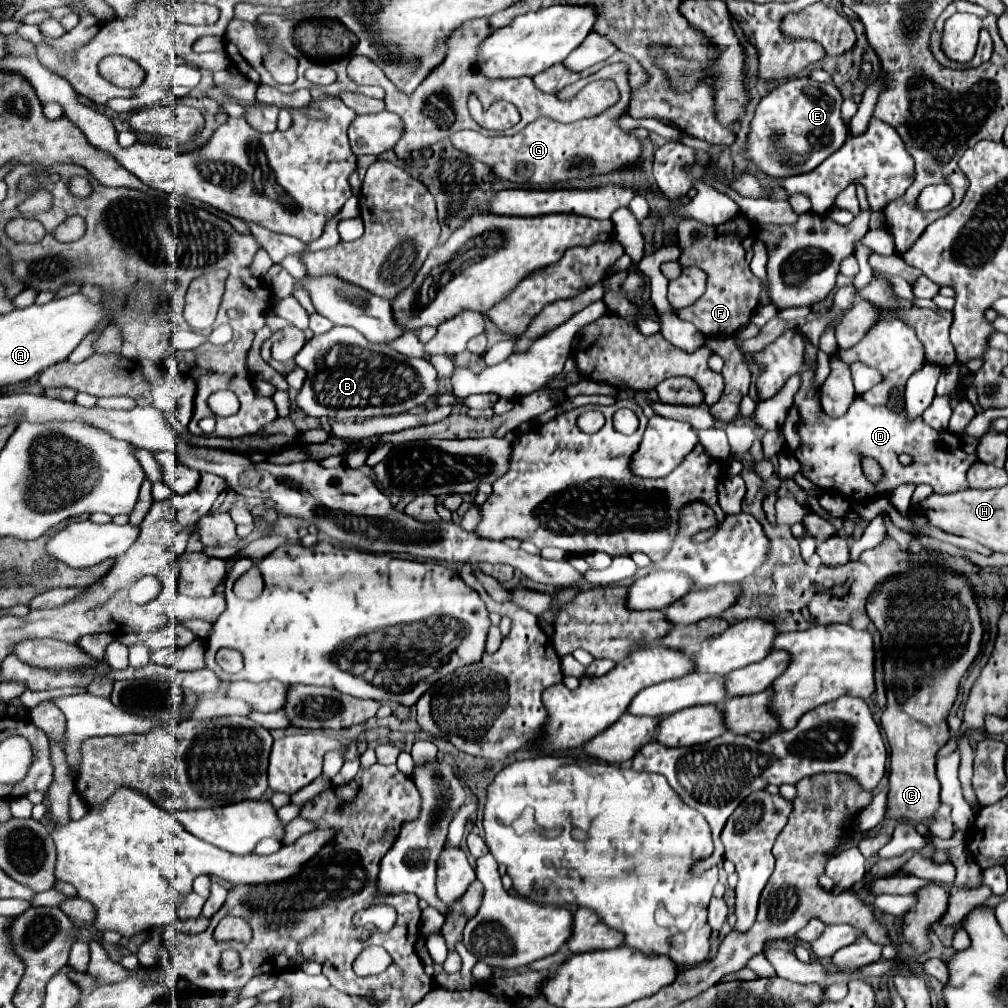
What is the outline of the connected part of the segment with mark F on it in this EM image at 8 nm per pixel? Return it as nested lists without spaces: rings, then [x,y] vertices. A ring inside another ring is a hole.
[[[736,213],[730,221],[722,225],[704,225],[700,223],[700,237],[698,221],[680,221],[678,223],[678,247],[682,249],[680,263],[682,265],[696,265],[707,275],[706,293],[686,309],[672,309],[676,317],[694,323],[694,327],[704,337],[716,335],[732,335],[738,327],[744,327],[758,307],[758,297],[762,293],[762,281],[750,271],[750,257],[752,257],[752,243],[754,243],[754,229],[756,225],[744,215]]]

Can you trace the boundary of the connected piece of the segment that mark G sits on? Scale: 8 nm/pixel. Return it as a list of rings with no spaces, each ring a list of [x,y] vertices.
[[[622,63],[606,65],[598,73],[599,78],[610,78],[620,89],[620,101],[598,115],[596,119],[584,119],[576,123],[556,123],[550,117],[538,117],[534,123],[526,125],[520,133],[512,137],[484,137],[478,131],[458,131],[450,137],[452,145],[470,155],[472,159],[490,167],[490,171],[506,181],[516,185],[548,185],[558,181],[570,181],[588,175],[604,175],[616,173],[624,169],[638,169],[642,155],[642,141],[634,135],[632,129],[622,129],[618,119],[628,113],[630,85],[626,79],[626,71]]]

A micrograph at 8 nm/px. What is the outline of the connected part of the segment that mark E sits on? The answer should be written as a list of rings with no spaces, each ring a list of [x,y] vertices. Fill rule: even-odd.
[[[796,77],[772,89],[760,99],[752,121],[746,159],[754,161],[764,173],[774,177],[790,177],[812,171],[848,137],[848,125],[840,117],[842,93],[828,83]]]

